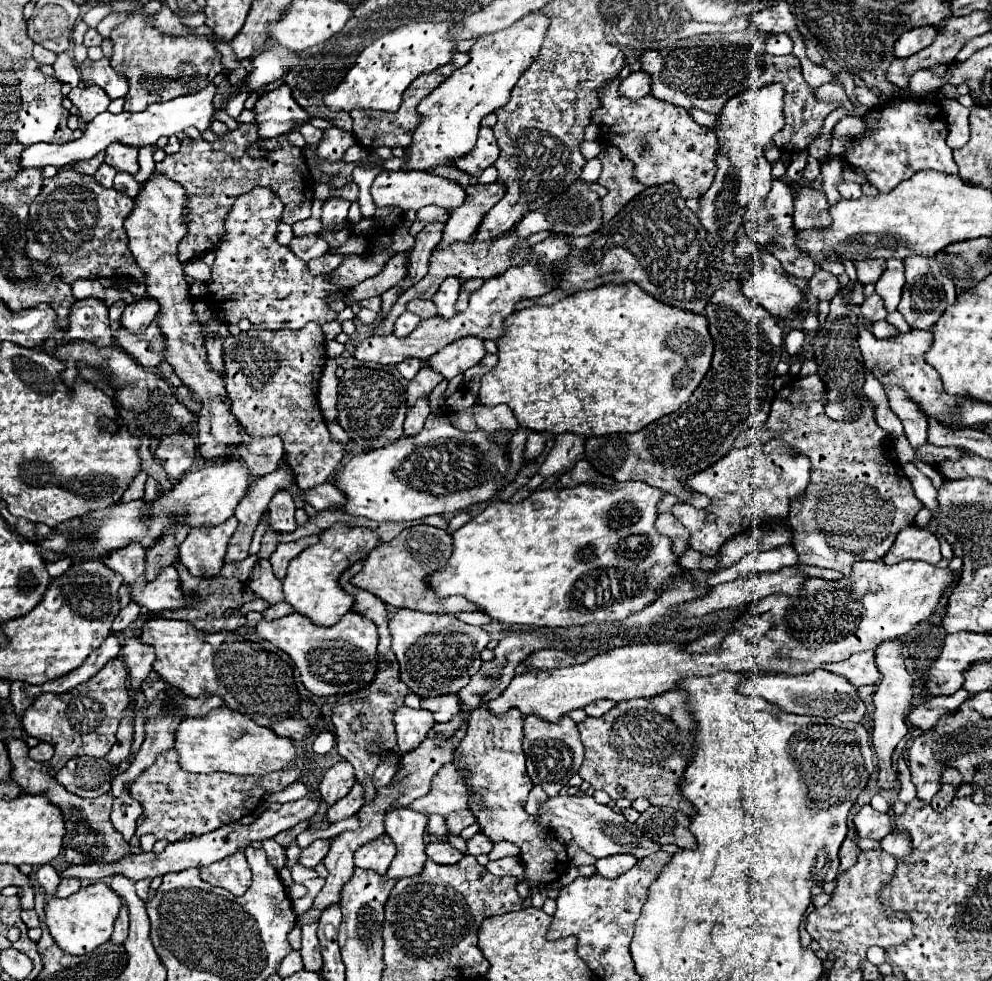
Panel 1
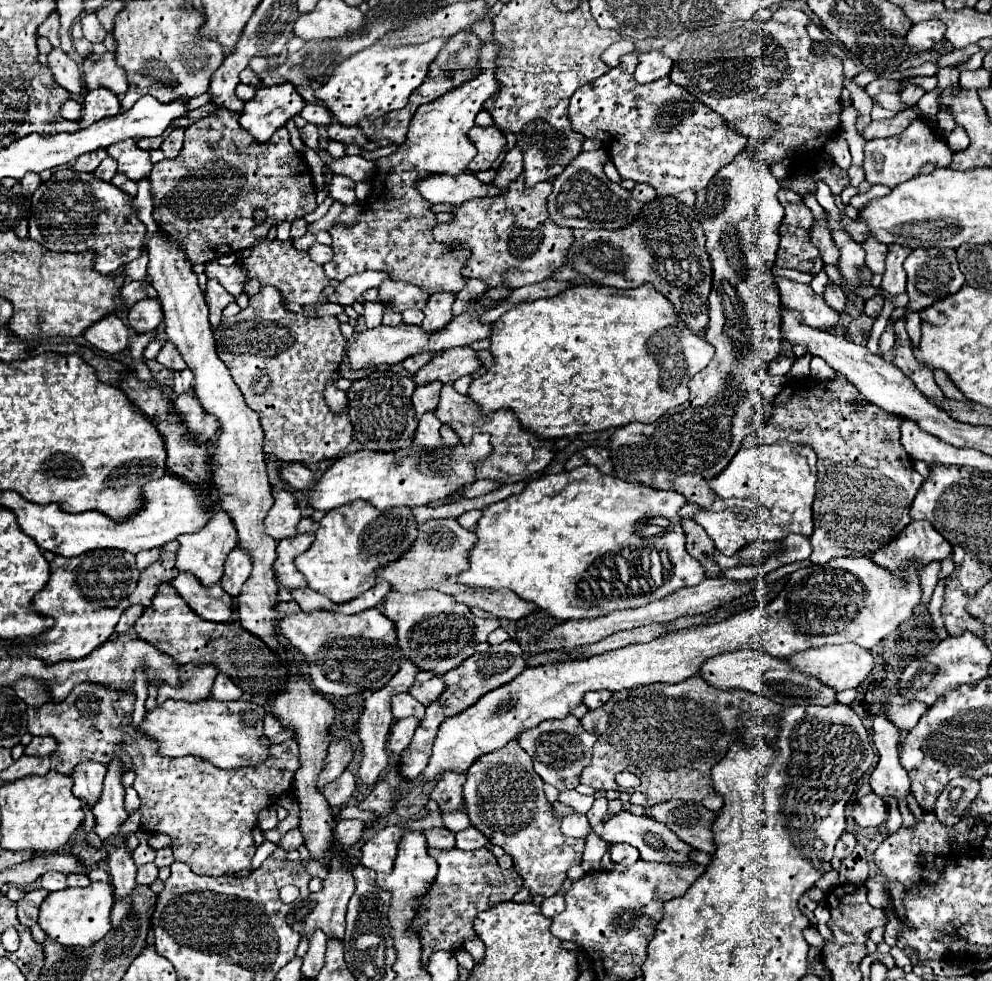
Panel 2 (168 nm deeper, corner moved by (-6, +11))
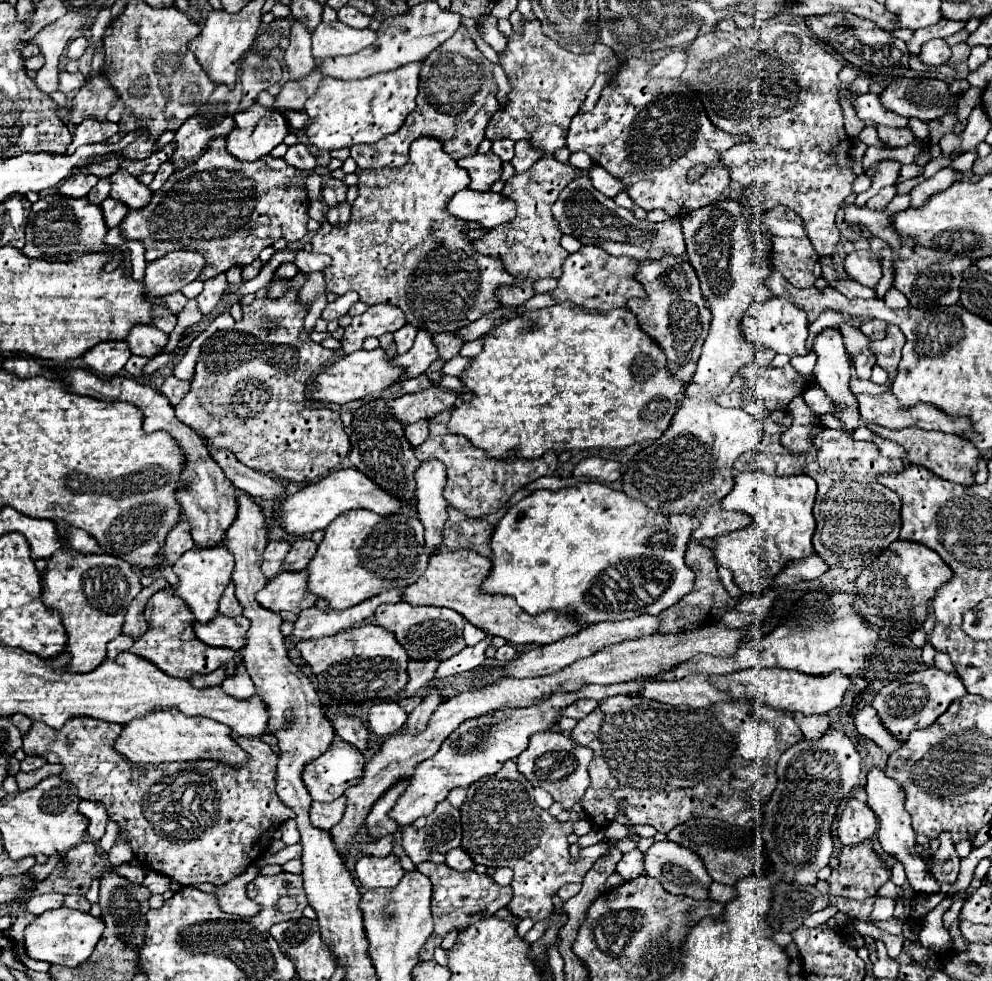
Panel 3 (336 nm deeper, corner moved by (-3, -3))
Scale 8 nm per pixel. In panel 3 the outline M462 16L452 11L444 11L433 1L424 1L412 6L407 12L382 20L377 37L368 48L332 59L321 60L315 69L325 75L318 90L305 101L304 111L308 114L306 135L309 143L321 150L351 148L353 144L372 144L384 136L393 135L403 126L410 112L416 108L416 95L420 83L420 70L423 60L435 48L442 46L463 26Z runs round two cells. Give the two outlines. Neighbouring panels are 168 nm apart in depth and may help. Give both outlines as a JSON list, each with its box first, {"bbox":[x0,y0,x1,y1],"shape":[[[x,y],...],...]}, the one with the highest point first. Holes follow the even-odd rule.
[{"bbox":[315,2,463,80],"shape":[[[421,2],[405,13],[382,20],[380,29],[377,30],[376,40],[368,48],[350,56],[321,60],[316,63],[315,69],[325,77],[358,80],[379,72],[397,70],[411,62],[423,61],[431,52],[434,52],[435,48],[439,48],[446,40],[454,36],[455,32],[463,26],[462,18],[455,12],[441,10],[436,2]]]},{"bbox":[305,61,423,150],"shape":[[[423,61],[411,62],[368,78],[341,80],[324,77],[318,90],[305,101],[308,114],[306,135],[309,143],[321,150],[351,148],[353,144],[372,144],[384,136],[393,135],[403,126],[410,112],[416,108]]]}]

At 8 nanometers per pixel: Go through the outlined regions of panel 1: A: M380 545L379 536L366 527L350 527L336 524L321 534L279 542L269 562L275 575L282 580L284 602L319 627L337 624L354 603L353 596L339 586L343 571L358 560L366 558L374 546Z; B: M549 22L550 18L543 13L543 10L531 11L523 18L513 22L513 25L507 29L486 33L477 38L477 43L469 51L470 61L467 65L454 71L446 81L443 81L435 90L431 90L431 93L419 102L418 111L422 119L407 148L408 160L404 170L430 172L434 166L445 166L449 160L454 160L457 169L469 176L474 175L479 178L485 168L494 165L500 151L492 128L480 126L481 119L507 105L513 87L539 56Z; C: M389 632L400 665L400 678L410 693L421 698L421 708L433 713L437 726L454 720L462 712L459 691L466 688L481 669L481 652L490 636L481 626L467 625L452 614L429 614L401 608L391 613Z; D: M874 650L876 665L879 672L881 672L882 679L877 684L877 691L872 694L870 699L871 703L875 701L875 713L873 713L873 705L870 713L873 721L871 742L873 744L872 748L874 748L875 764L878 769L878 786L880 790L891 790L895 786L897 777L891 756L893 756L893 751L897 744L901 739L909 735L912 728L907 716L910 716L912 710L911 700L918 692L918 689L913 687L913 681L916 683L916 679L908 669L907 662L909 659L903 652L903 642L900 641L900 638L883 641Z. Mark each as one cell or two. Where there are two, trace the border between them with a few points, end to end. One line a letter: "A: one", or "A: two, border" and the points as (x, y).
A: two, border (320, 534), (314, 544), (299, 552), (288, 563), (283, 579)
B: two, border (480, 126), (475, 144), (465, 154), (453, 159)
C: two, border (457, 694), (426, 697), (422, 700)
D: one

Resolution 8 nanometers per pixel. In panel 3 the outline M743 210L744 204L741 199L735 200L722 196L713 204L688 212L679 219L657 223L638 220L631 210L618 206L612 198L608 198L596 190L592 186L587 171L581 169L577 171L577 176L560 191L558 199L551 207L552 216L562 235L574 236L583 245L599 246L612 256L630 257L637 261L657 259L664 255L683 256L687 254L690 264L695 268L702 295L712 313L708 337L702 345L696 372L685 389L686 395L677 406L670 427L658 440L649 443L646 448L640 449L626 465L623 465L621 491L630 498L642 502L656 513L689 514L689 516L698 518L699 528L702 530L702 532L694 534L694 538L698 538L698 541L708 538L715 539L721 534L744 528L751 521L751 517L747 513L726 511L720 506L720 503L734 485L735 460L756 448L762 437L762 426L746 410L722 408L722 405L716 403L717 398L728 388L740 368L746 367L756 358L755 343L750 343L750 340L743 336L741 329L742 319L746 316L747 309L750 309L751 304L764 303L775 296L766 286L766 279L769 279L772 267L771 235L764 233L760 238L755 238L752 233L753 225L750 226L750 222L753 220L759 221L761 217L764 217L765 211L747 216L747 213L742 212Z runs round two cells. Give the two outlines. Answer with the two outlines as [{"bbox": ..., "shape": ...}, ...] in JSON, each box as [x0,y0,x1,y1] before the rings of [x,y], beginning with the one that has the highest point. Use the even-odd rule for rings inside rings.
[{"bbox":[551,170,686,261],"shape":[[[578,170],[577,176],[560,191],[551,207],[562,235],[574,236],[583,245],[599,246],[615,257],[630,257],[637,261],[657,259],[664,255],[683,256],[686,245],[679,219],[652,223],[638,220],[631,210],[622,208],[592,186],[587,171]]]},{"bbox":[621,196,775,541],"shape":[[[722,196],[713,204],[679,217],[686,245],[685,253],[690,264],[695,268],[702,295],[712,313],[711,326],[708,337],[702,345],[696,372],[685,389],[686,395],[677,406],[670,427],[658,440],[649,443],[646,448],[640,449],[637,454],[633,455],[633,458],[623,465],[621,476],[621,491],[630,498],[642,502],[654,512],[664,515],[689,514],[689,516],[698,518],[699,528],[702,530],[694,534],[694,538],[698,538],[698,541],[708,538],[715,539],[721,534],[744,528],[751,521],[747,513],[726,511],[720,503],[734,485],[735,460],[756,448],[762,437],[762,426],[746,410],[722,408],[722,405],[716,403],[717,398],[728,388],[740,368],[746,367],[756,358],[755,343],[750,343],[750,340],[743,336],[741,329],[742,319],[746,316],[747,309],[750,309],[751,304],[764,303],[775,296],[766,286],[766,279],[769,279],[772,267],[771,235],[764,233],[760,238],[755,238],[752,233],[753,225],[750,226],[753,220],[759,221],[761,217],[764,217],[765,211],[747,216],[747,213],[742,212],[743,210],[744,204],[741,199],[735,200]]]}]

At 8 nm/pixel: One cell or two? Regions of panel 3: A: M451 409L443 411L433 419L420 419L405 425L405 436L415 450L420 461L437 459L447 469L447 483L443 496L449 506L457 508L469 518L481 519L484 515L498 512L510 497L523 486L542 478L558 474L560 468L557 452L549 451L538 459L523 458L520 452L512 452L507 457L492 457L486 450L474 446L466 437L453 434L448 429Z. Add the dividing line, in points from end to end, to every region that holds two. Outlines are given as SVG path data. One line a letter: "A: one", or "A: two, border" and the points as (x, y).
A: two, border (429, 419), (425, 439), (414, 447)

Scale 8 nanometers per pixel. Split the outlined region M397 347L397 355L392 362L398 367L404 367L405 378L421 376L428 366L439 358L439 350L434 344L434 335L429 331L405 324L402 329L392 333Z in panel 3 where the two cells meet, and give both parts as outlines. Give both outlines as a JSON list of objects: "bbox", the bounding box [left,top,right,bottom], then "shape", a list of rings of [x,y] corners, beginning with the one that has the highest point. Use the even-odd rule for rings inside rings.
[{"bbox":[393,324,418,355],"shape":[[[405,324],[402,329],[393,332],[393,338],[395,340],[395,347],[397,347],[397,355],[405,354],[408,352],[414,344],[418,329],[412,324]]]},{"bbox":[392,329,439,378],"shape":[[[418,329],[412,348],[402,355],[393,356],[392,362],[398,367],[404,367],[405,378],[421,376],[428,370],[428,366],[439,358],[439,350],[434,344],[434,335],[429,331]]]}]

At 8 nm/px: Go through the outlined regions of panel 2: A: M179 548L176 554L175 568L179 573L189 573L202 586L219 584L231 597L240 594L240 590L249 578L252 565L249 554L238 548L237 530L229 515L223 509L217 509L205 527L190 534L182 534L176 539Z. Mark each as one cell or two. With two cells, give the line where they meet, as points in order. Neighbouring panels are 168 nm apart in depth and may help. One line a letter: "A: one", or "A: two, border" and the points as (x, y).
A: two, border (237, 547), (227, 556), (218, 583)

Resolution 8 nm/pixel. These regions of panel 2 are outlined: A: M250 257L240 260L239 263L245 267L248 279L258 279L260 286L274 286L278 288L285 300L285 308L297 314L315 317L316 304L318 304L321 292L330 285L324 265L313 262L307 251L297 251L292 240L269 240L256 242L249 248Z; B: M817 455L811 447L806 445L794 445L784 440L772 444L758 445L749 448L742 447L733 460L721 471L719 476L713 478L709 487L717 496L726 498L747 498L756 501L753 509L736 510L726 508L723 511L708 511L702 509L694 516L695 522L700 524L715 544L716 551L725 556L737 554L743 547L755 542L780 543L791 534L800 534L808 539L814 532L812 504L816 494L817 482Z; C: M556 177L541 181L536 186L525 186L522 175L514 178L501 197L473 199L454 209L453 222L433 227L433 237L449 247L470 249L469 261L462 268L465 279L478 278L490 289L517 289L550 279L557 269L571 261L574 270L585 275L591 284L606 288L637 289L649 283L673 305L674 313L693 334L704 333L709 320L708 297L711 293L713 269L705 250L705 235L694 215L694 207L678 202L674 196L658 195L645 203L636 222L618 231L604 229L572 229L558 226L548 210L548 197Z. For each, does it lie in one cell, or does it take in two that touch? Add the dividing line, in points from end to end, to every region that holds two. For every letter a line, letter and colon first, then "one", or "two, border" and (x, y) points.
A: one
B: one
C: two, border (574, 229), (574, 240), (565, 256), (568, 260)

